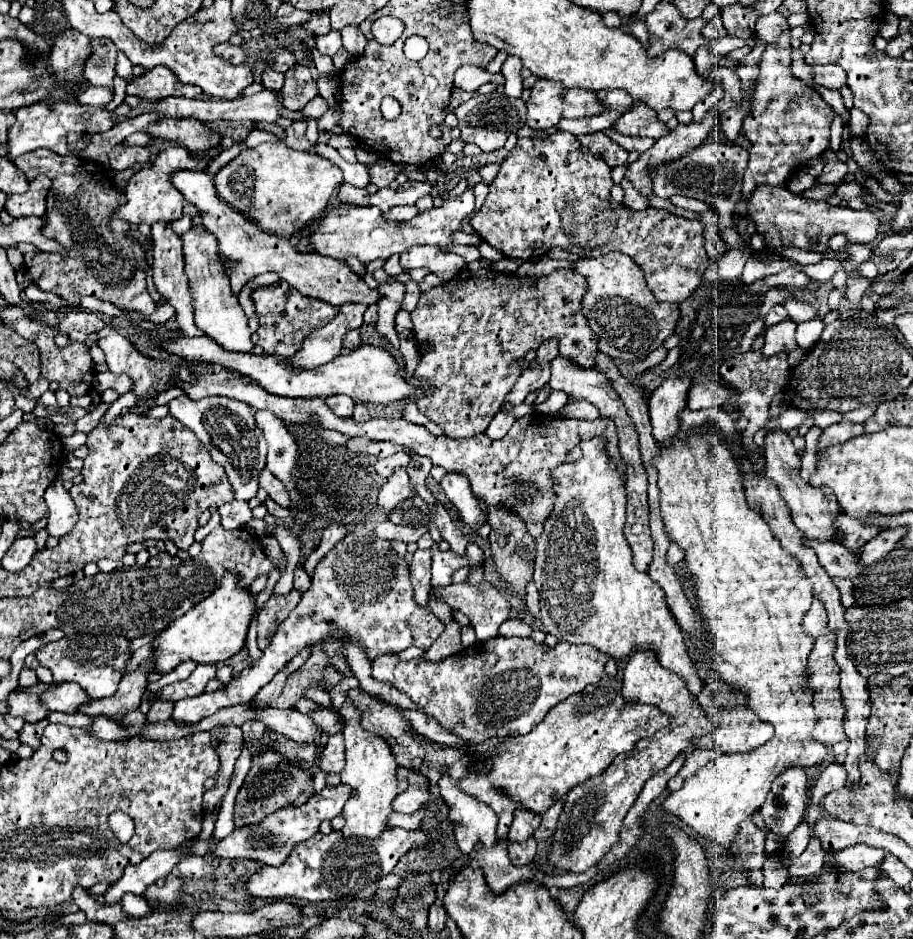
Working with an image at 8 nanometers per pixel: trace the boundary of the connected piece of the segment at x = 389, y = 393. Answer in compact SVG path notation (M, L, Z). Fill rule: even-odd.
M202 335L202 337L194 337L194 339L190 339L190 337L178 337L178 339L170 339L168 343L160 343L160 347L164 349L164 351L168 351L168 353L172 353L172 355L178 355L178 357L182 357L182 359L188 359L188 361L198 361L198 363L218 363L218 365L222 365L222 367L226 367L226 369L230 369L230 371L236 371L236 373L240 373L240 375L244 375L244 377L248 377L248 379L252 379L252 381L256 381L262 389L266 389L268 393L272 393L272 395L280 395L280 397L332 397L332 395L348 395L348 397L352 397L356 403L374 403L374 405L388 405L390 401L402 401L402 399L408 399L408 397L416 397L418 393L422 393L422 391L418 391L418 389L414 389L412 385L408 385L400 375L398 375L398 363L392 359L392 355L388 353L388 351L384 351L384 349L380 349L380 347L372 347L372 345L360 345L360 347L356 347L356 349L352 349L352 351L348 351L348 353L342 353L342 355L338 355L334 361L330 361L330 363L326 363L326 365L322 365L322 367L316 367L316 369L296 369L296 367L292 367L292 363L288 363L288 359L286 357L280 357L280 355L266 355L266 353L262 353L262 355L254 355L254 353L234 353L234 351L226 351L226 349L222 349L214 339L210 339L208 335Z

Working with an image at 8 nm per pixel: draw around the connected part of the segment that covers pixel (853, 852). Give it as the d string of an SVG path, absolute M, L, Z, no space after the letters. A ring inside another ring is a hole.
M854 845L846 847L842 851L832 851L830 853L836 869L848 869L848 871L860 871L866 867L880 867L888 851L884 849L874 849L868 845Z

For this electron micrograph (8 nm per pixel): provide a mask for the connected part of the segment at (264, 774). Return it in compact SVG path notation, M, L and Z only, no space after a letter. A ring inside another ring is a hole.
M266 749L266 751L252 757L252 769L248 771L246 779L252 779L252 781L246 781L240 787L240 791L236 795L236 803L234 803L234 825L236 827L260 823L260 819L274 813L276 809L286 807L288 803L302 805L314 793L312 773L292 765L288 761L288 757L276 753L274 749Z

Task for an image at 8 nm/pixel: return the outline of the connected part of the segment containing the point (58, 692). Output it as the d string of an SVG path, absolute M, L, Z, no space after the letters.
M58 683L56 687L44 691L40 695L42 701L46 701L46 707L50 711L64 711L64 713L76 713L78 703L88 701L86 693L76 683Z

